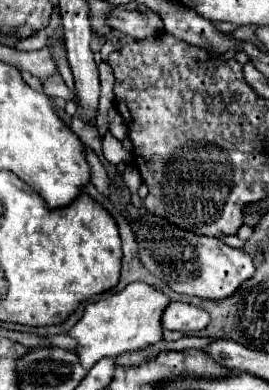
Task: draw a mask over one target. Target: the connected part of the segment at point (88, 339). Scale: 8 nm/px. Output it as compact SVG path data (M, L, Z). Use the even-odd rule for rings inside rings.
M136 281L130 283L124 291L92 303L86 307L84 317L70 331L74 339L78 339L80 349L78 357L82 365L90 369L102 357L120 357L122 353L130 353L136 349L144 349L162 339L162 311L168 307L170 297L162 291L150 287L148 283Z

